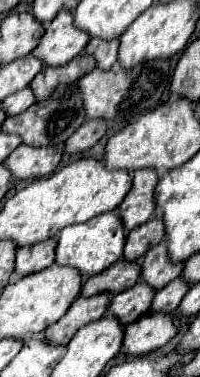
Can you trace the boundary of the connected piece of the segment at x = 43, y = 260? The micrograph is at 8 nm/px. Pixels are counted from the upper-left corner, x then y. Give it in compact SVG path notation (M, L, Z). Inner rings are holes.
M56 237L18 247L16 251L16 271L20 275L30 275L36 271L42 271L44 267L50 267L54 263L54 249L56 249Z

